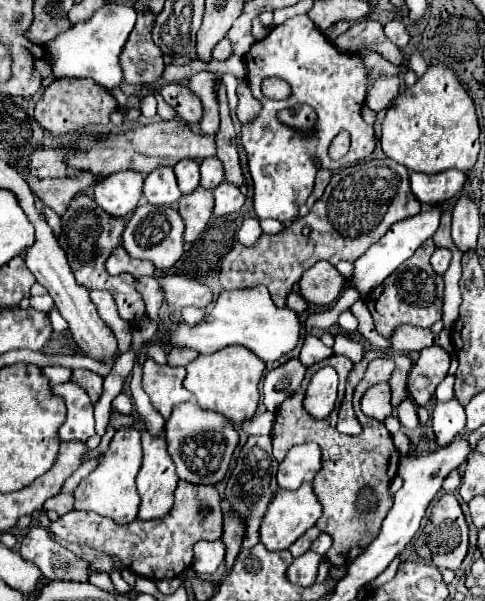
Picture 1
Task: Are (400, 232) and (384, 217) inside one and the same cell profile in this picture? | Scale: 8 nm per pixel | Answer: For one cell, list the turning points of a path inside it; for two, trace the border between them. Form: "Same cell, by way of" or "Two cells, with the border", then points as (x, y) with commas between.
Two cells, with the border (354, 262), (359, 260), (359, 257), (362, 257), (377, 241), (380, 241), (381, 237), (395, 223), (411, 218), (422, 211)

